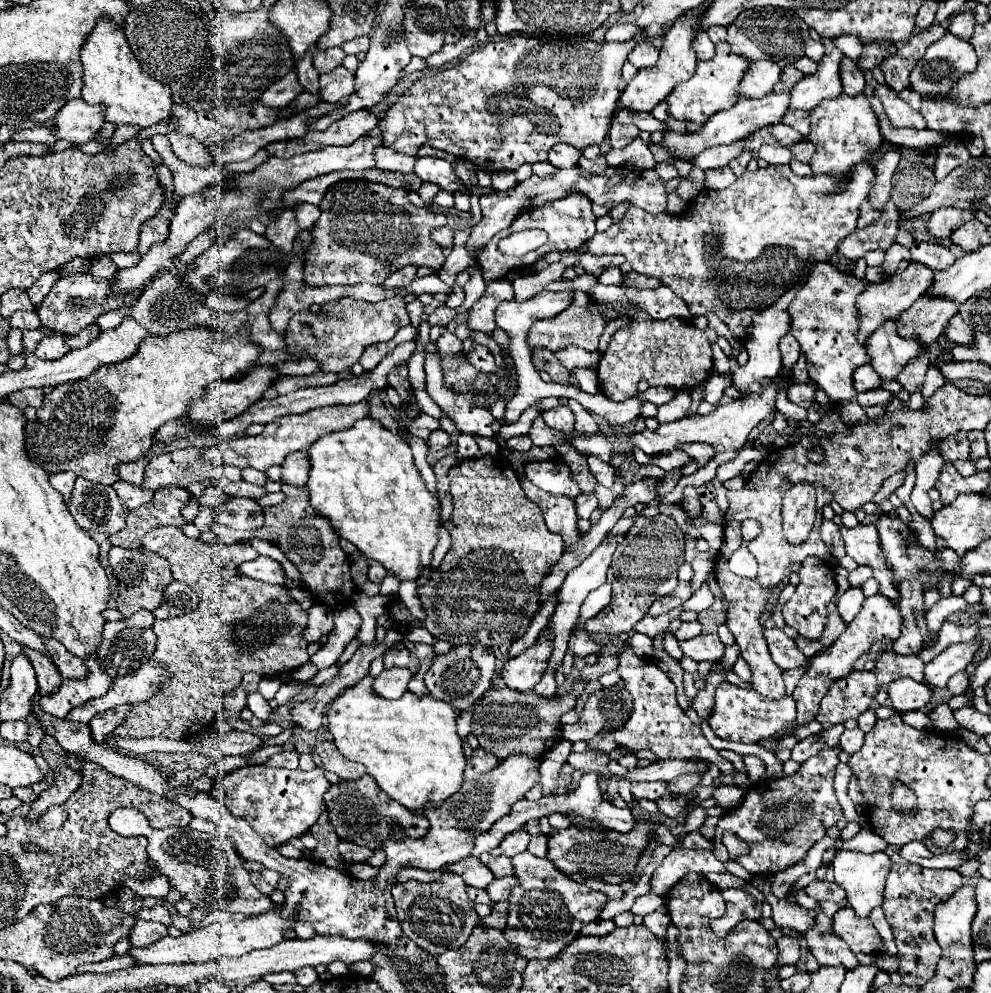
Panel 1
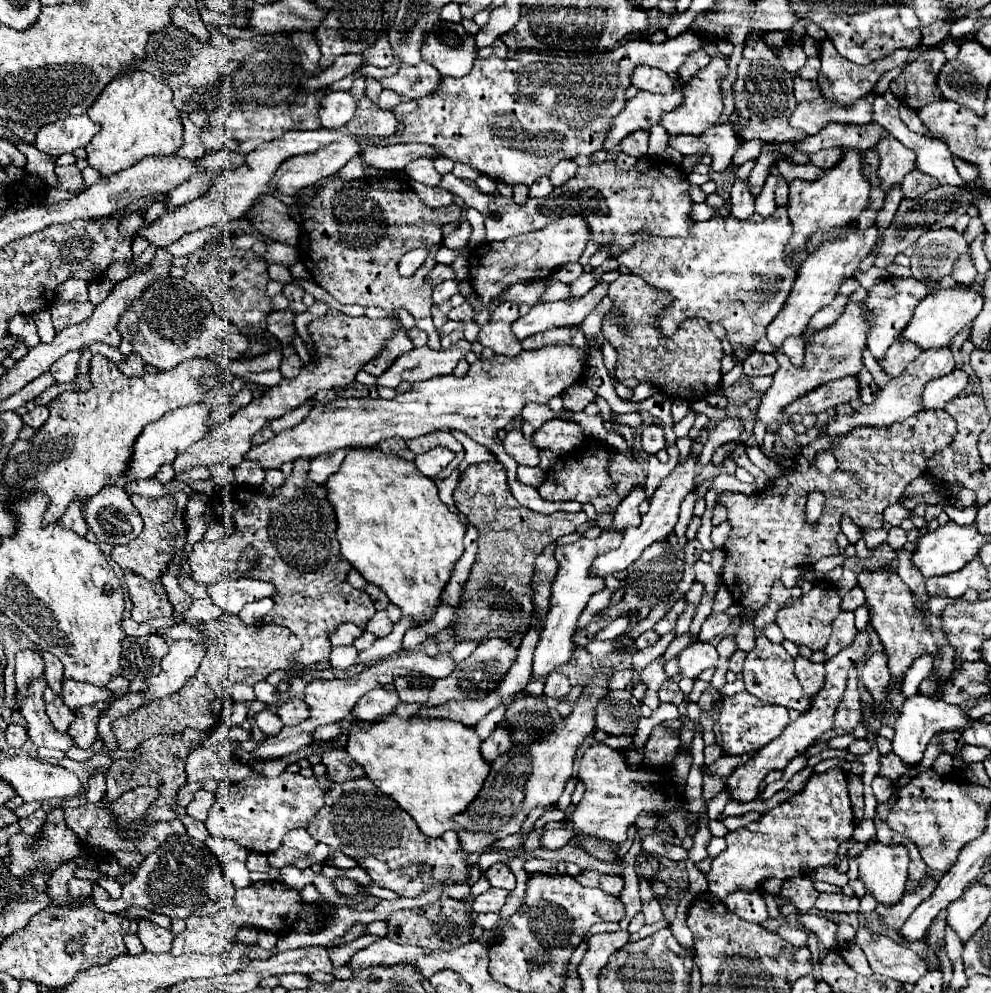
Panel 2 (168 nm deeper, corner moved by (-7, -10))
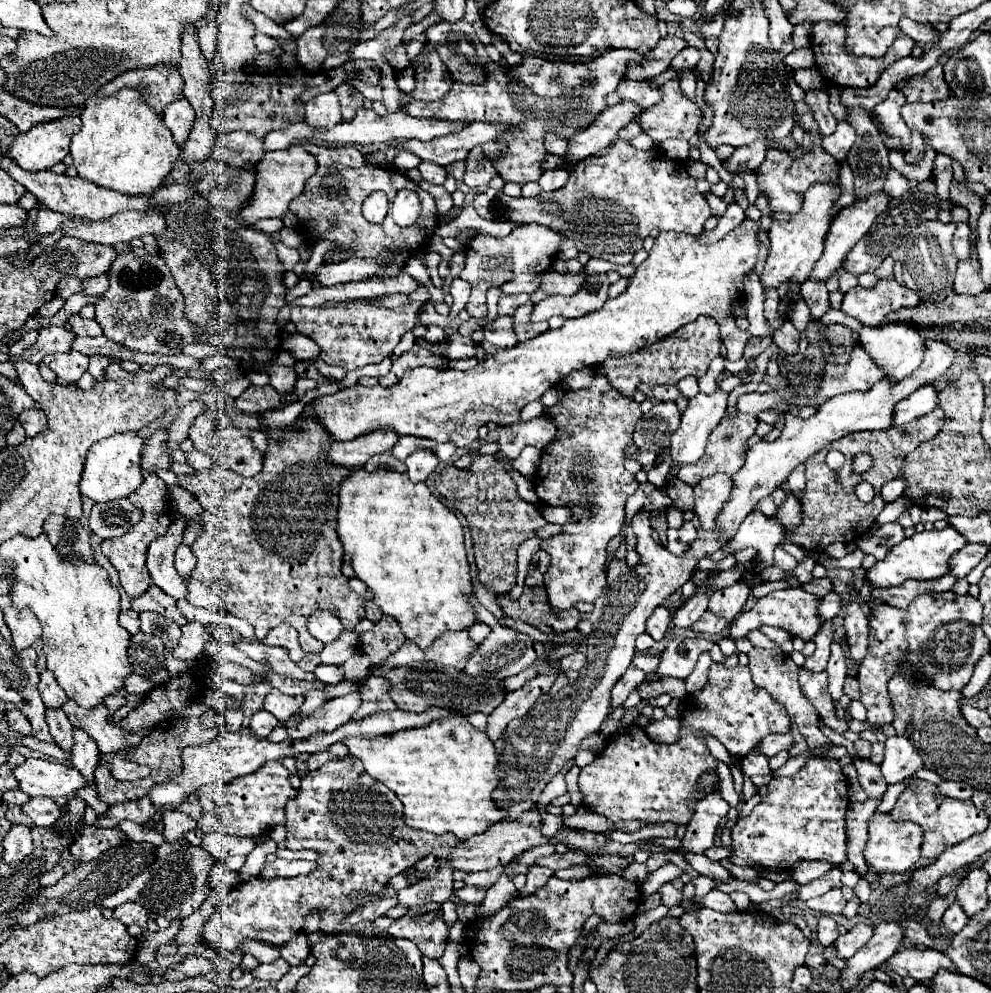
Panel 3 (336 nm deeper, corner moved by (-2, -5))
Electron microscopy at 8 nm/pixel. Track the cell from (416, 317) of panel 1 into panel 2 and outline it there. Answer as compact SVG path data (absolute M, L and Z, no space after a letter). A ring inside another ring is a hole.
M332 178L316 196L302 196L308 206L302 212L306 226L298 244L298 256L312 272L314 282L340 304L380 306L384 310L406 308L414 316L416 326L428 334L428 346L440 348L440 338L430 316L432 288L424 288L422 280L436 266L434 256L443 243L442 224L456 222L462 210L454 204L434 210L418 198L416 216L416 196L412 198L412 188L404 186L408 184L392 178L350 182ZM414 248L428 248L430 254L416 270L416 278L404 278L398 272L398 260Z

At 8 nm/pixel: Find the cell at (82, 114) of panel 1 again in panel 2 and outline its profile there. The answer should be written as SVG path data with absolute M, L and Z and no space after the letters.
M88 114L72 116L66 120L58 120L54 124L44 126L36 134L36 148L58 158L64 152L74 152L76 148L84 148L98 134L98 124L94 124Z

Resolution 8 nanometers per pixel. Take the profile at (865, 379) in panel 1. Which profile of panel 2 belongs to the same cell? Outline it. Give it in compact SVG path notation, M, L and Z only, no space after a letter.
M844 376L838 380L832 380L824 386L818 386L810 396L804 396L802 400L790 404L786 408L788 416L800 412L800 414L820 414L826 412L838 404L850 404L852 400L860 398L860 380L858 376Z

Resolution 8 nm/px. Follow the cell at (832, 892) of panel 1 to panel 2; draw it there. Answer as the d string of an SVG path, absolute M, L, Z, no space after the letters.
M820 894L816 900L816 910L858 912L858 898L846 894Z

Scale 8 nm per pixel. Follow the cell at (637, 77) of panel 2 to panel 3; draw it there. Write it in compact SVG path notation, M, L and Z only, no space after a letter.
M623 79L619 87L615 89L621 101L631 101L641 107L641 111L653 107L655 103L661 101L661 93L657 87L653 87L649 81L629 81Z

